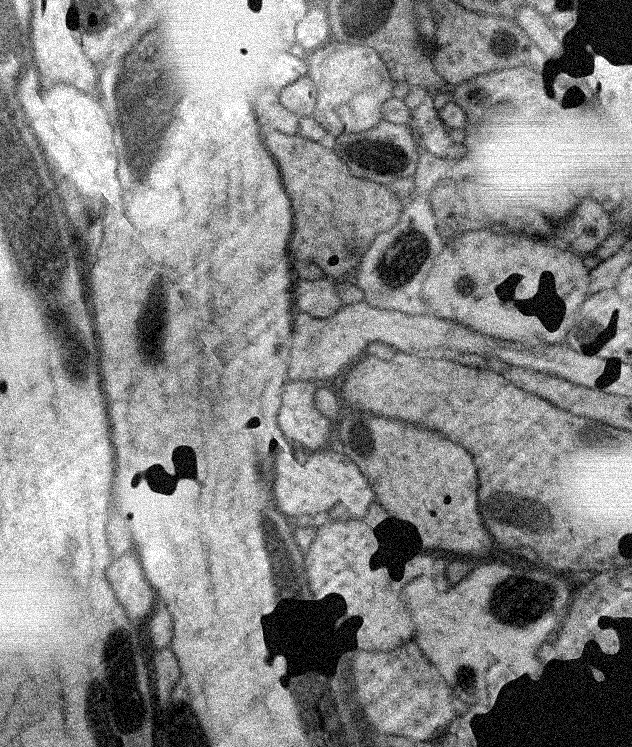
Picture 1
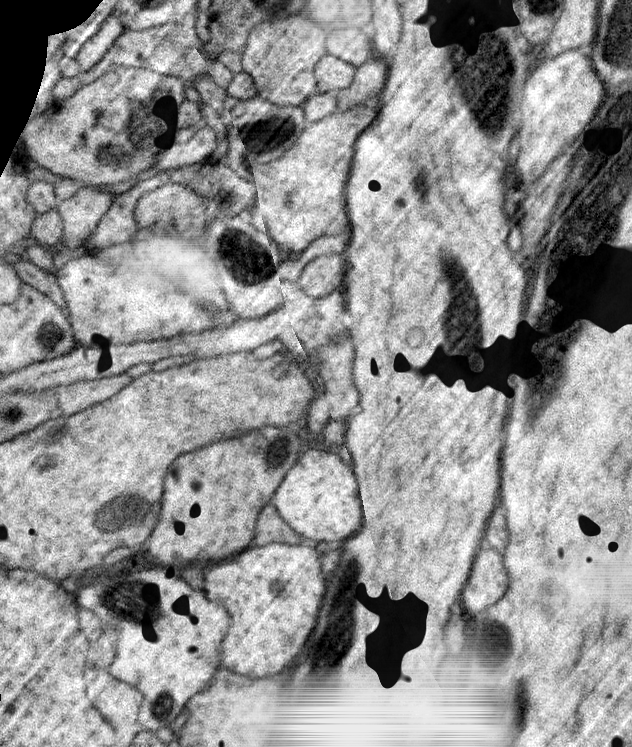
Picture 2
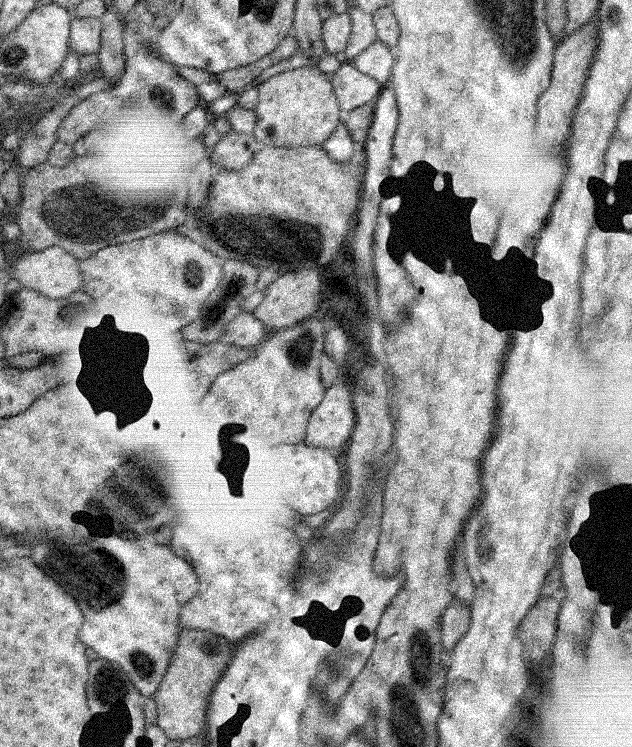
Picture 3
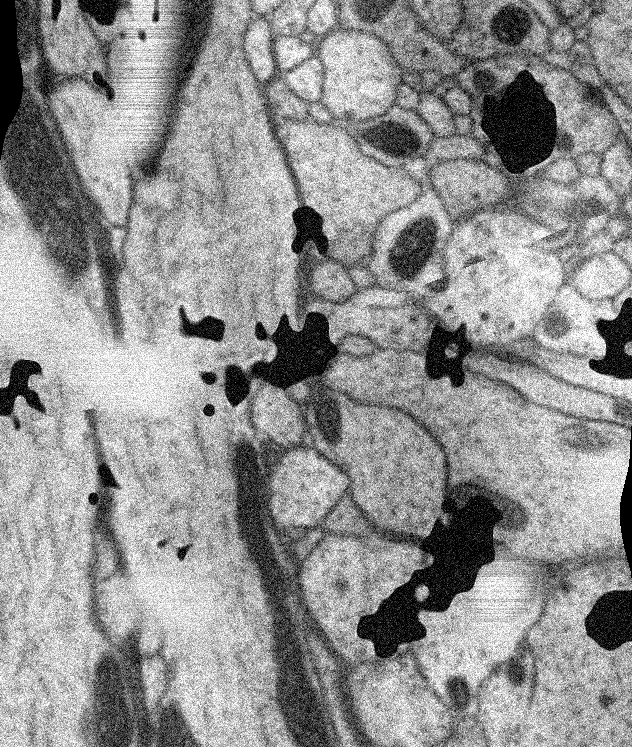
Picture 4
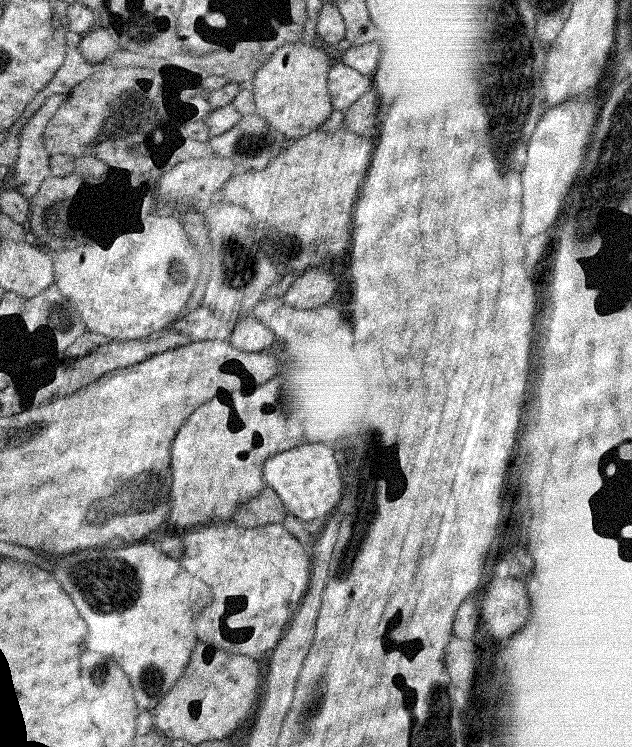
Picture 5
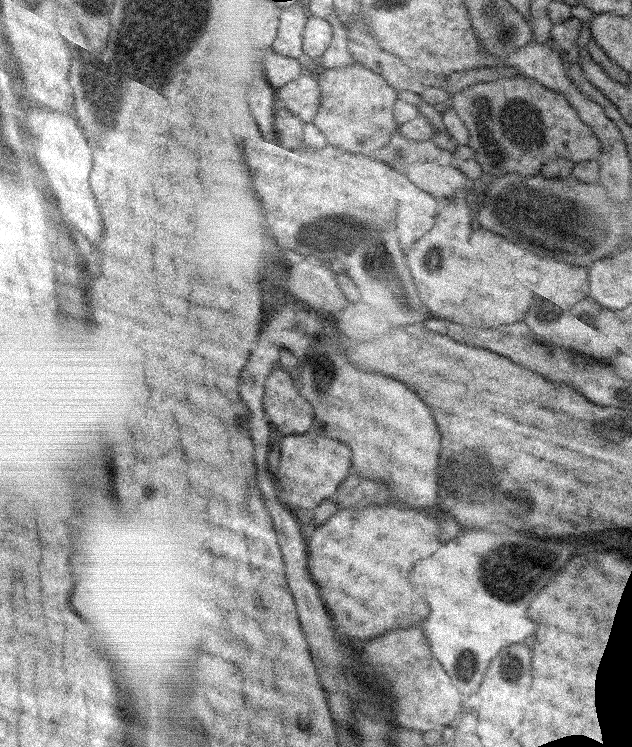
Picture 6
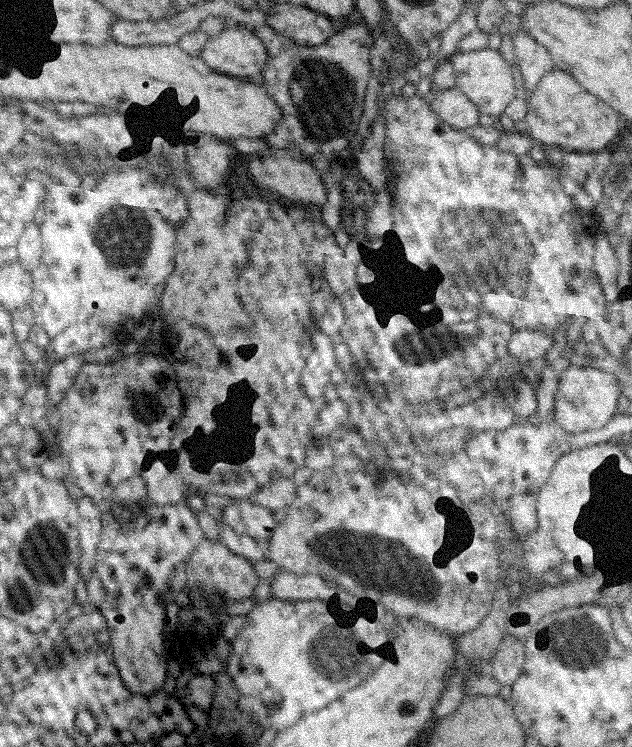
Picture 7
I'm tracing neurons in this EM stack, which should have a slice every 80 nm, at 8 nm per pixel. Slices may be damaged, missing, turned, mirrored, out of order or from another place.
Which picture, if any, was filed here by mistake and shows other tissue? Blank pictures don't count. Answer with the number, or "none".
7

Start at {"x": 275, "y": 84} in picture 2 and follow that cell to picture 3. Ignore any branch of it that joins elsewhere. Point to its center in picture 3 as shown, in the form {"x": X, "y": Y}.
{"x": 298, "y": 108}

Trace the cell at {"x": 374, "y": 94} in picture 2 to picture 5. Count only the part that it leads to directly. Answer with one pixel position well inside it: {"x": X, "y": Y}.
{"x": 364, "y": 114}

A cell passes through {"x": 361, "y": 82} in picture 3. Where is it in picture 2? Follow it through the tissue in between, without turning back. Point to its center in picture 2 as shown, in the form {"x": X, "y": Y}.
{"x": 333, "y": 75}

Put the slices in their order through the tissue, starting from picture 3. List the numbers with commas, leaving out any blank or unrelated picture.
3, 6, 5, 4, 1, 2

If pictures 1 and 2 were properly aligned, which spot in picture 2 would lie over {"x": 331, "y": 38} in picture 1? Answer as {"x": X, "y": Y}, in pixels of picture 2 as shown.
{"x": 304, "y": 16}

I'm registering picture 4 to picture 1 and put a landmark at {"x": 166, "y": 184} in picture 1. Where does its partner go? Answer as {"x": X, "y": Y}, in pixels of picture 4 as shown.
{"x": 176, "y": 167}

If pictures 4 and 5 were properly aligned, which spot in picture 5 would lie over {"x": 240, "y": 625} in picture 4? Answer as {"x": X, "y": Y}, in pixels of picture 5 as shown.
{"x": 372, "y": 619}

